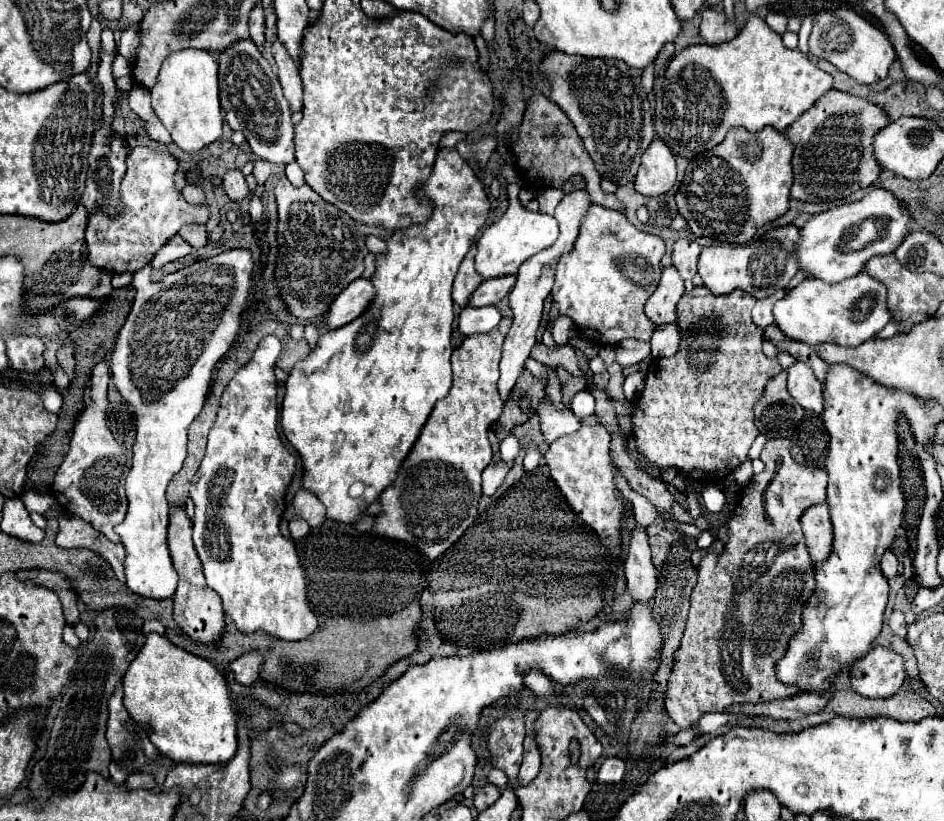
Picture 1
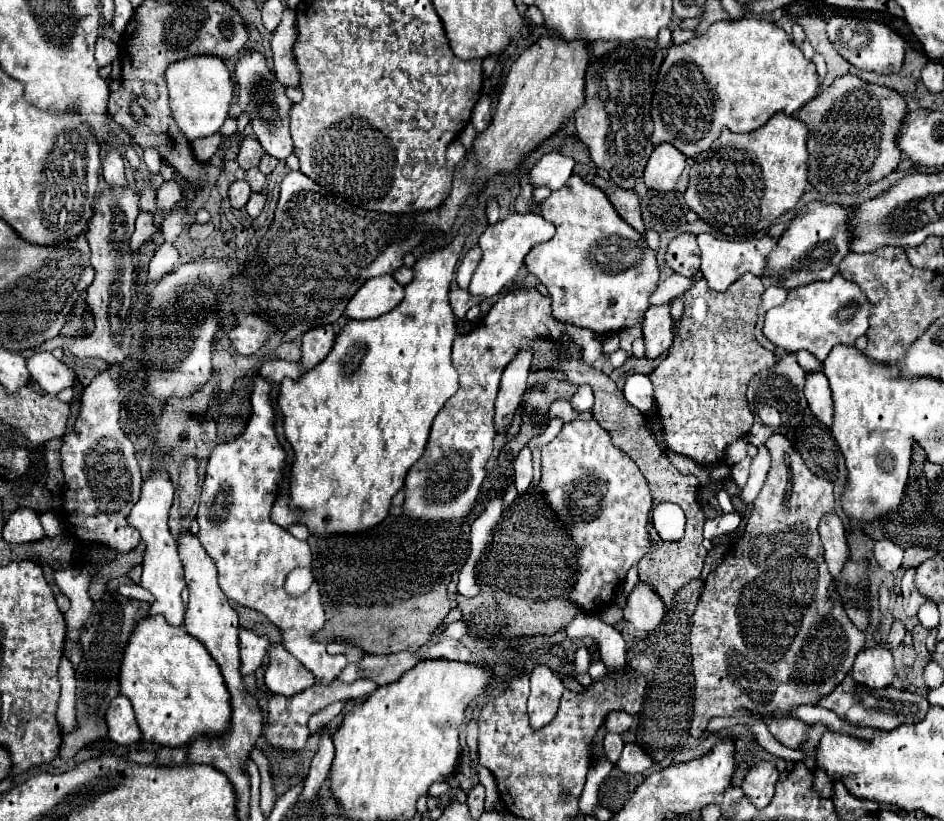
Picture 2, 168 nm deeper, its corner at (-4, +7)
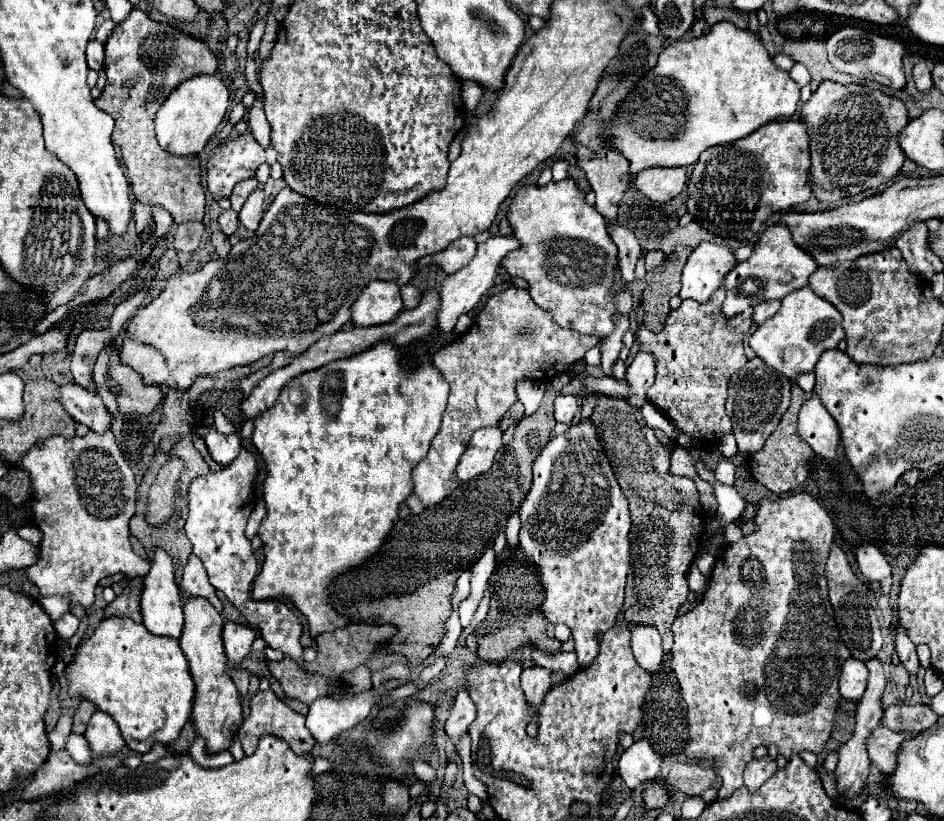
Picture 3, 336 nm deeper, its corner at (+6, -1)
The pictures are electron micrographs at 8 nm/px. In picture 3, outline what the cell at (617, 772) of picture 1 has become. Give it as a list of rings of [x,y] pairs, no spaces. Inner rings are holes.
[[[636,740],[618,762],[620,778],[626,782],[630,790],[652,782],[660,772],[662,756],[654,752],[652,744],[648,740]]]

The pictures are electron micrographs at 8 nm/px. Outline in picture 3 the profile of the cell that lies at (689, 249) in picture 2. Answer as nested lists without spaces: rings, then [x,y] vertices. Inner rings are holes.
[[[650,250],[650,252],[646,252],[646,256],[644,256],[644,266],[646,266],[646,270],[652,270],[652,268],[660,266],[664,260],[666,260],[664,252],[660,252],[660,250]]]

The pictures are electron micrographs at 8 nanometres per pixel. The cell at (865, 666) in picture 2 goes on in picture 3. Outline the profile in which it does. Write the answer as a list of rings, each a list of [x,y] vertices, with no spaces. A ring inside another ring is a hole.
[[[848,658],[840,674],[840,696],[850,702],[860,700],[866,690],[866,680],[868,680],[866,664],[856,658]]]

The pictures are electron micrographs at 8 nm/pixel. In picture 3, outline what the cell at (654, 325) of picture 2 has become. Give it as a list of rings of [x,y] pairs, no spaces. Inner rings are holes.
[[[636,352],[634,360],[630,362],[628,372],[626,372],[626,382],[630,386],[628,402],[634,408],[640,408],[640,406],[644,406],[648,402],[646,400],[646,392],[652,386],[654,376],[656,376],[656,368],[654,368],[652,354],[648,354],[648,352]]]

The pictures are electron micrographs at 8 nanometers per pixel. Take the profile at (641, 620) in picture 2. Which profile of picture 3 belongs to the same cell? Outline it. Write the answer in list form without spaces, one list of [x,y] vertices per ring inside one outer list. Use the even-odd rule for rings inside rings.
[[[628,626],[632,630],[632,652],[636,662],[648,672],[656,674],[662,664],[662,640],[652,626]]]

